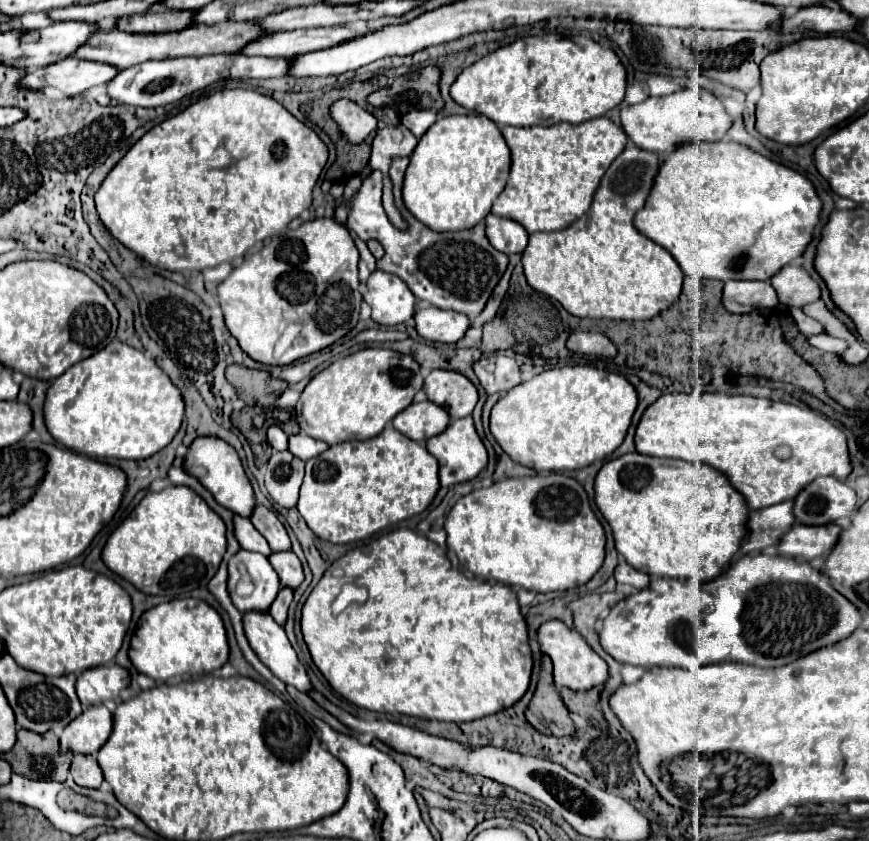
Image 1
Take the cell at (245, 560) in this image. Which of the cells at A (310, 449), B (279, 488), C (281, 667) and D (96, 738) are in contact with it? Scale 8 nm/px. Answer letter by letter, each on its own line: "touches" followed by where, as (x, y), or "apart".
A: apart
B: apart
C: touches (256, 611)
D: apart

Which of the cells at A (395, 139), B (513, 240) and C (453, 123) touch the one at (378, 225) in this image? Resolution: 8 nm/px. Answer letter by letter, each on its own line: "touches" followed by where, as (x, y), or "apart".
A: touches (395, 156)
B: touches (491, 243)
C: touches (419, 219)

